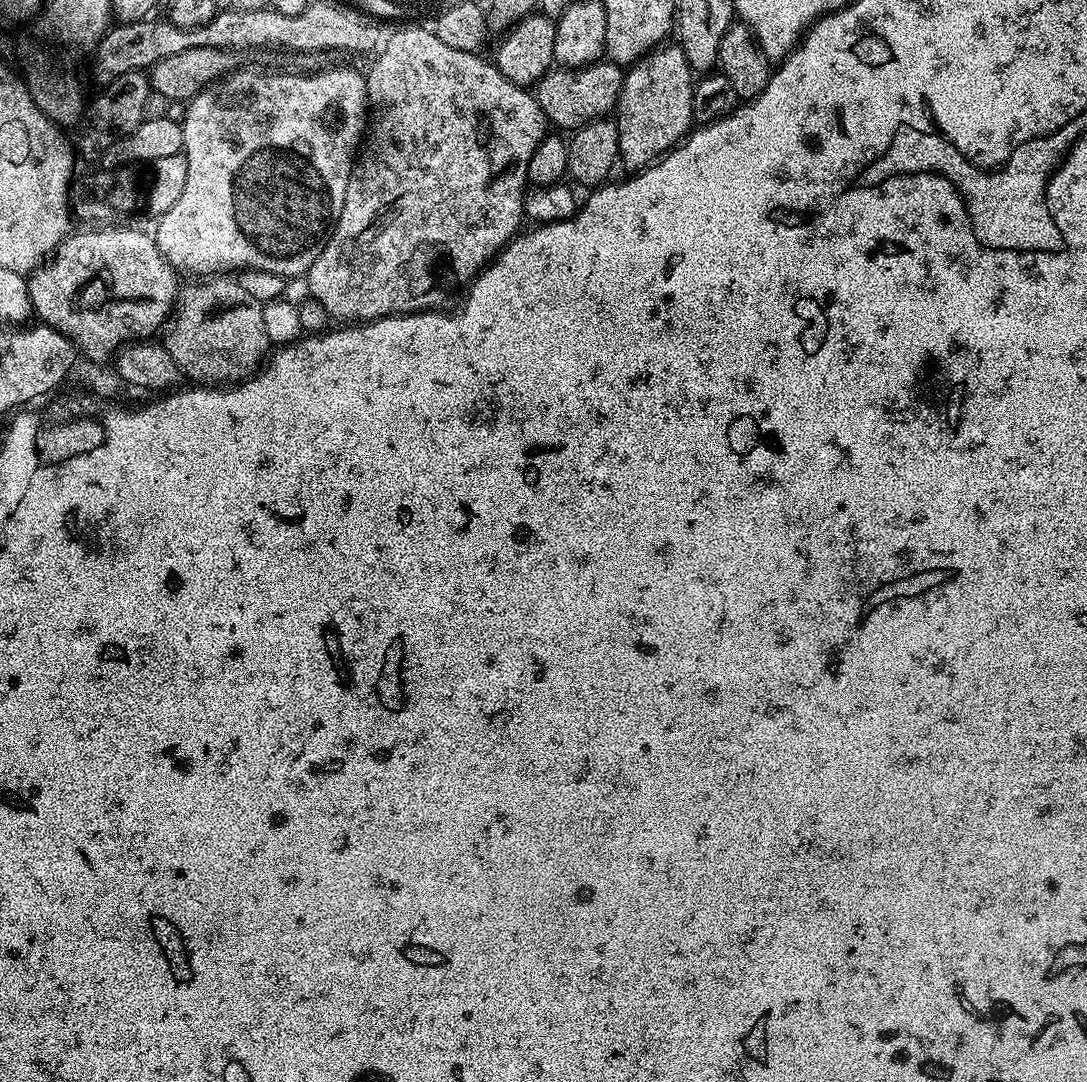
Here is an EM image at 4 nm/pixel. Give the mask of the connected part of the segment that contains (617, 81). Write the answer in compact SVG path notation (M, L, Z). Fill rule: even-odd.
M611 62L588 64L585 68L557 67L549 70L534 86L538 106L546 114L549 125L575 130L591 120L607 117L620 97L625 69Z

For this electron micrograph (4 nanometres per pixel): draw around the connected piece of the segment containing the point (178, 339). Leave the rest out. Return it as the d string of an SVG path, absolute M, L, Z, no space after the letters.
M236 278L188 283L192 284L179 289L174 315L162 338L162 345L183 375L200 386L235 386L256 375L270 352L262 318L264 305L250 298Z

